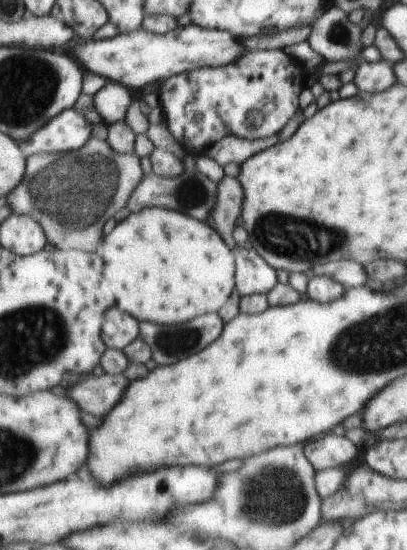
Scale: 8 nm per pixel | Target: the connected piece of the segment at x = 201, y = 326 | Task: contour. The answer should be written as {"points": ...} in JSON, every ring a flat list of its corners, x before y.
{"points":[[206,313,190,320,188,324,156,326,156,324,150,324,150,322,139,321,138,338,142,338,150,348,154,362,172,364,172,362,186,358,190,354,196,354,198,350,208,346,212,340,216,340,216,336,222,334,222,330,222,317,216,313]]}

